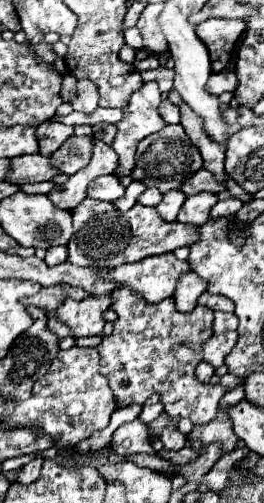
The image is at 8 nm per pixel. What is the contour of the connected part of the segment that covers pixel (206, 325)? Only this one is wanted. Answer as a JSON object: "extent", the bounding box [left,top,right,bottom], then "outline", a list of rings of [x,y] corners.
{"extent":[96,289,226,425],"outline":[[[116,289],[112,293],[114,305],[112,309],[118,313],[118,319],[114,323],[114,331],[110,337],[104,337],[100,345],[96,347],[100,353],[100,373],[108,379],[118,405],[132,405],[132,403],[144,403],[150,395],[158,393],[164,401],[164,411],[170,417],[188,417],[194,425],[206,425],[208,421],[216,419],[218,403],[224,397],[226,389],[222,385],[202,385],[194,369],[202,361],[202,341],[214,335],[212,321],[214,313],[208,309],[202,309],[200,305],[192,313],[178,313],[174,307],[172,297],[160,301],[160,303],[148,303],[144,297],[132,293],[130,289]]]}

